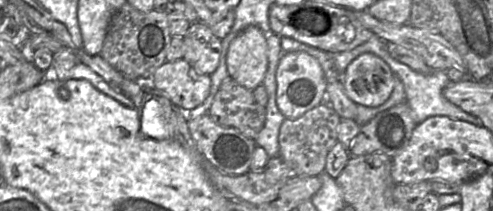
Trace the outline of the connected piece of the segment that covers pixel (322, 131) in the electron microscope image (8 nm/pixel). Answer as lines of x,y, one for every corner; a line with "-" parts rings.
319,104
296,119
286,118
279,130
279,155
294,164
297,176
318,176
325,169
326,156
336,144
341,121
333,107

